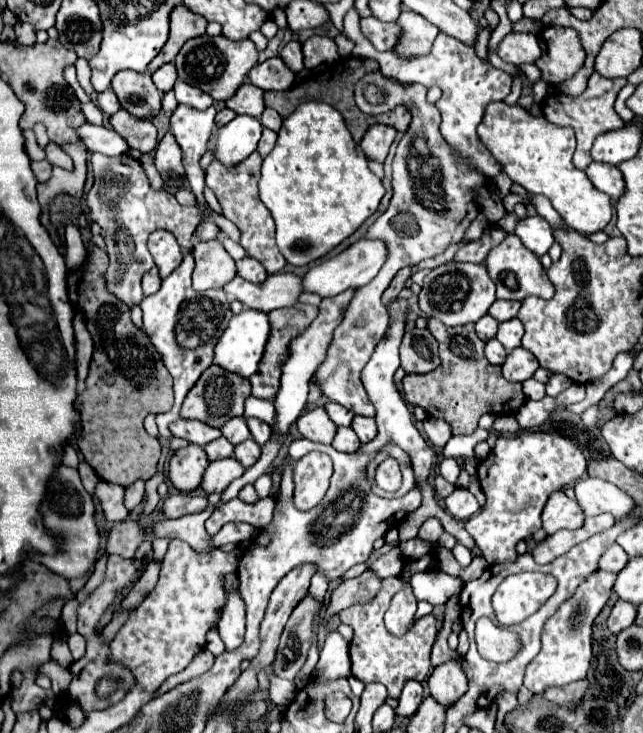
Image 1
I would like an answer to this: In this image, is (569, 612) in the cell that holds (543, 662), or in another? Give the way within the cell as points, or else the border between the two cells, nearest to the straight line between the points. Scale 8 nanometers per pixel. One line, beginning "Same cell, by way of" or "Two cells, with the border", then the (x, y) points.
Same cell, by way of (555, 660)

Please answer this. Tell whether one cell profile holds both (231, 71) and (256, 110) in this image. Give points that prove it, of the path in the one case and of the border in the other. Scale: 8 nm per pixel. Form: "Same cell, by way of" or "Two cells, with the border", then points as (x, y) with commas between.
Two cells, with the border (226, 102), (236, 93), (240, 85), (246, 81)

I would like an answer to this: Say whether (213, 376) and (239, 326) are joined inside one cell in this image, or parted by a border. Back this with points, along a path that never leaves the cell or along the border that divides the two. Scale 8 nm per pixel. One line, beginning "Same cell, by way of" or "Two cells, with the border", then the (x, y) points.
Two cells, with the border (213, 364), (221, 365), (221, 368), (224, 368), (226, 369), (226, 371), (232, 373), (237, 373), (237, 376), (248, 378)

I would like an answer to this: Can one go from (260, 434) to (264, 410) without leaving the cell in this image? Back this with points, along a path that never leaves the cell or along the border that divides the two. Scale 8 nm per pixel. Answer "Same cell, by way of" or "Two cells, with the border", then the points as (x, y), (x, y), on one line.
Two cells, with the border (247, 418), (261, 419), (262, 421), (268, 423), (268, 425), (270, 425), (271, 428), (275, 429)

